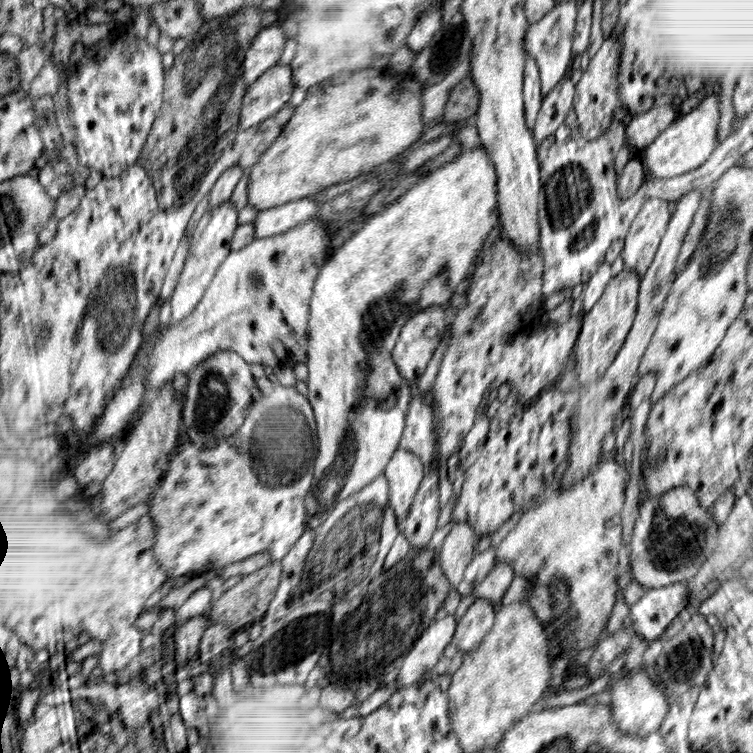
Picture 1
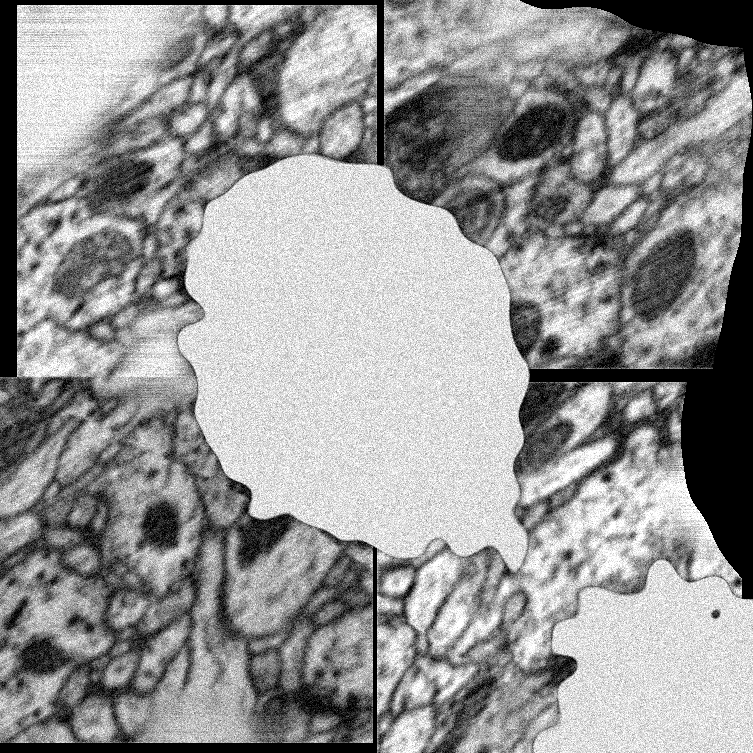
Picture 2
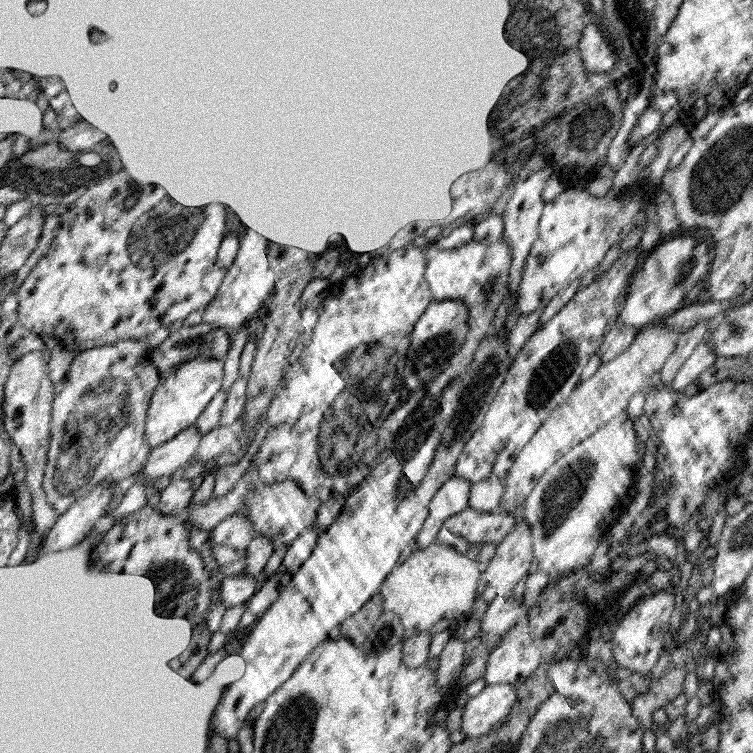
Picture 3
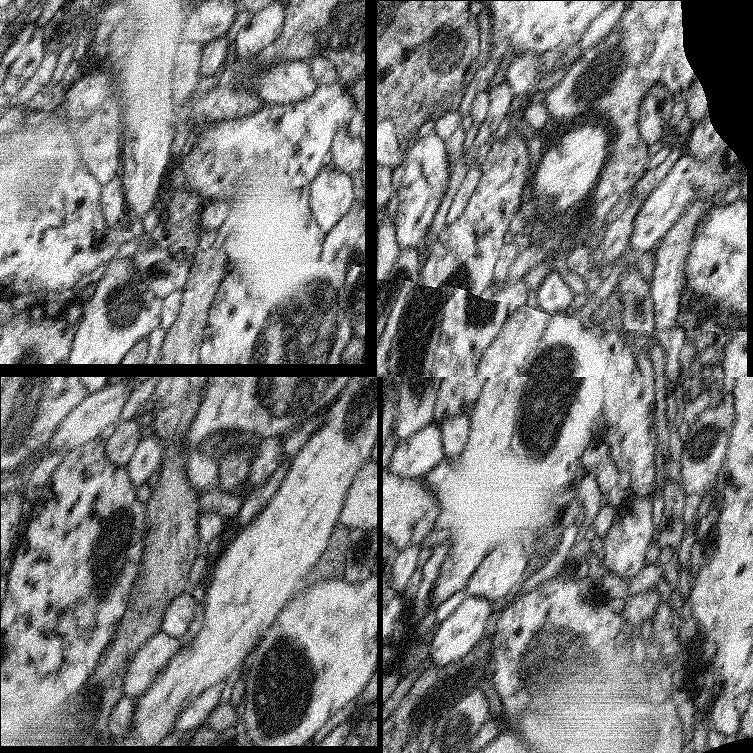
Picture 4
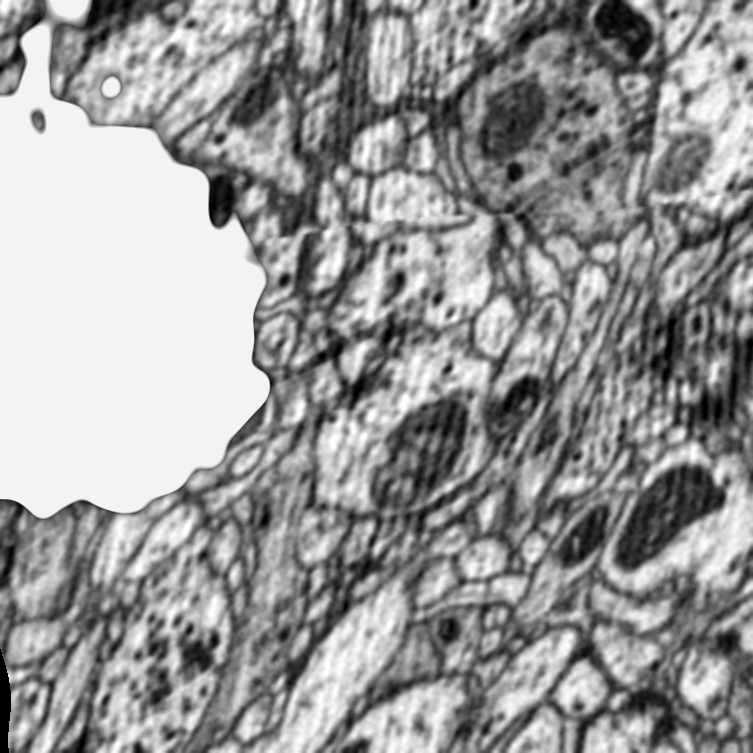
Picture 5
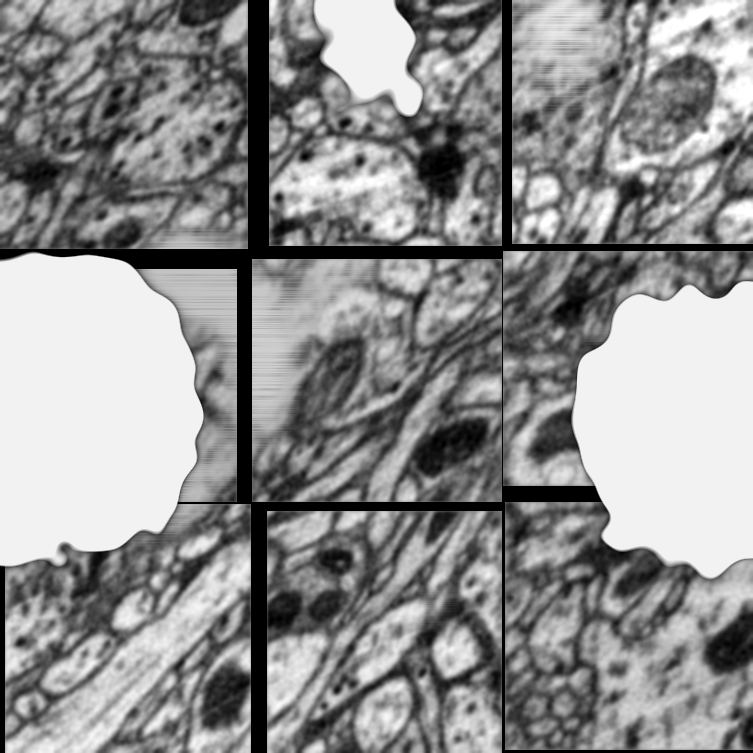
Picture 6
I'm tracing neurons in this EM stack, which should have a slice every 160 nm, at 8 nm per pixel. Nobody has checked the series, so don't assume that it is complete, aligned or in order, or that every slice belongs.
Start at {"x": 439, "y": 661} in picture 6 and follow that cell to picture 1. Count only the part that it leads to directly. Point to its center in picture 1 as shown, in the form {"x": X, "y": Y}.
{"x": 264, "y": 95}

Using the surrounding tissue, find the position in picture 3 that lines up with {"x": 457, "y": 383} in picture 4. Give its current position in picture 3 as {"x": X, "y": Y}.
{"x": 488, "y": 444}

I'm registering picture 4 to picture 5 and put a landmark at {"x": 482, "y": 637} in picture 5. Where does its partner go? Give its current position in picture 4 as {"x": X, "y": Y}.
{"x": 405, "y": 544}

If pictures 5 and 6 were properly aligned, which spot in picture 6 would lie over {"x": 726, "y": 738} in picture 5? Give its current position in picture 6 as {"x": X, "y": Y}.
{"x": 572, "y": 693}

